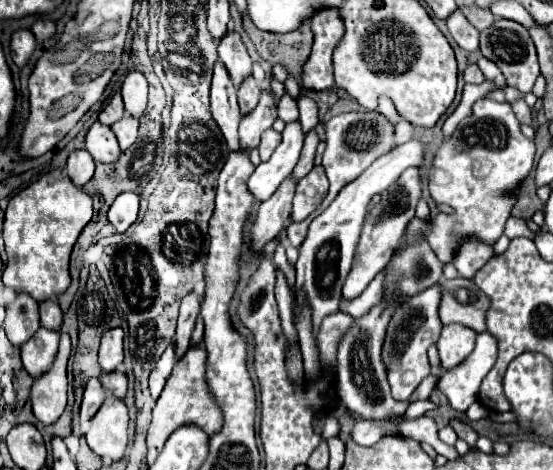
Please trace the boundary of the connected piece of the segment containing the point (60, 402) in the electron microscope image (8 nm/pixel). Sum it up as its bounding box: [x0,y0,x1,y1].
[30,334,70,424]

